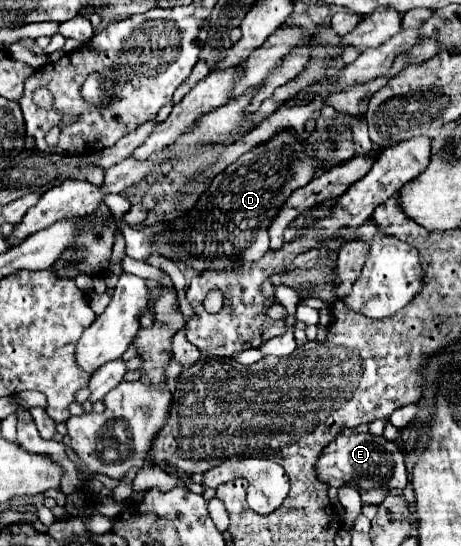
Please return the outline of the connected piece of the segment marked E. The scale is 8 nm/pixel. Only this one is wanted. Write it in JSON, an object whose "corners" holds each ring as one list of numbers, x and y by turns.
{"corners":[[353,428,349,436,339,434,333,442,329,442,323,448,321,458,317,462,317,476,319,476,319,480,323,480,335,488,353,480,355,484,359,484,361,492,369,492,375,488,381,488,387,492,399,492,409,482,407,468,405,468,405,456,397,448,397,444,393,444,385,436,375,436,375,434,359,430,359,428]]}

